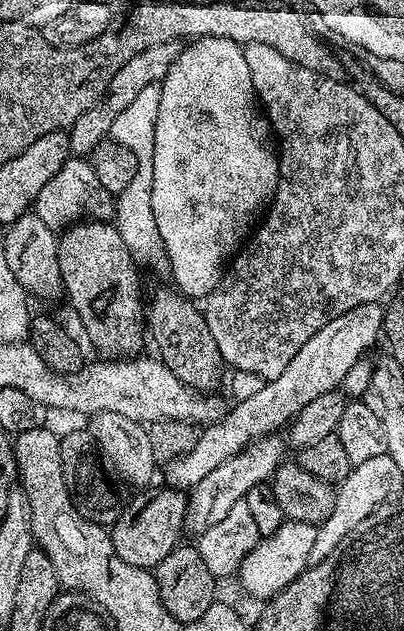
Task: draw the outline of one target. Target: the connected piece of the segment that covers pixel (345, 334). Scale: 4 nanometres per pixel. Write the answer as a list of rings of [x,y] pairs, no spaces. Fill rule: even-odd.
[[[366,302],[328,321],[323,329],[314,333],[301,346],[299,353],[292,357],[280,376],[263,382],[260,385],[262,387],[238,402],[231,410],[229,408],[217,422],[207,424],[200,431],[200,437],[190,452],[167,462],[165,482],[171,488],[194,487],[221,462],[242,452],[254,441],[279,432],[283,424],[283,427],[289,424],[313,399],[337,390],[345,374],[368,353],[366,351],[376,339],[381,338],[384,311],[385,308],[379,302]]]

